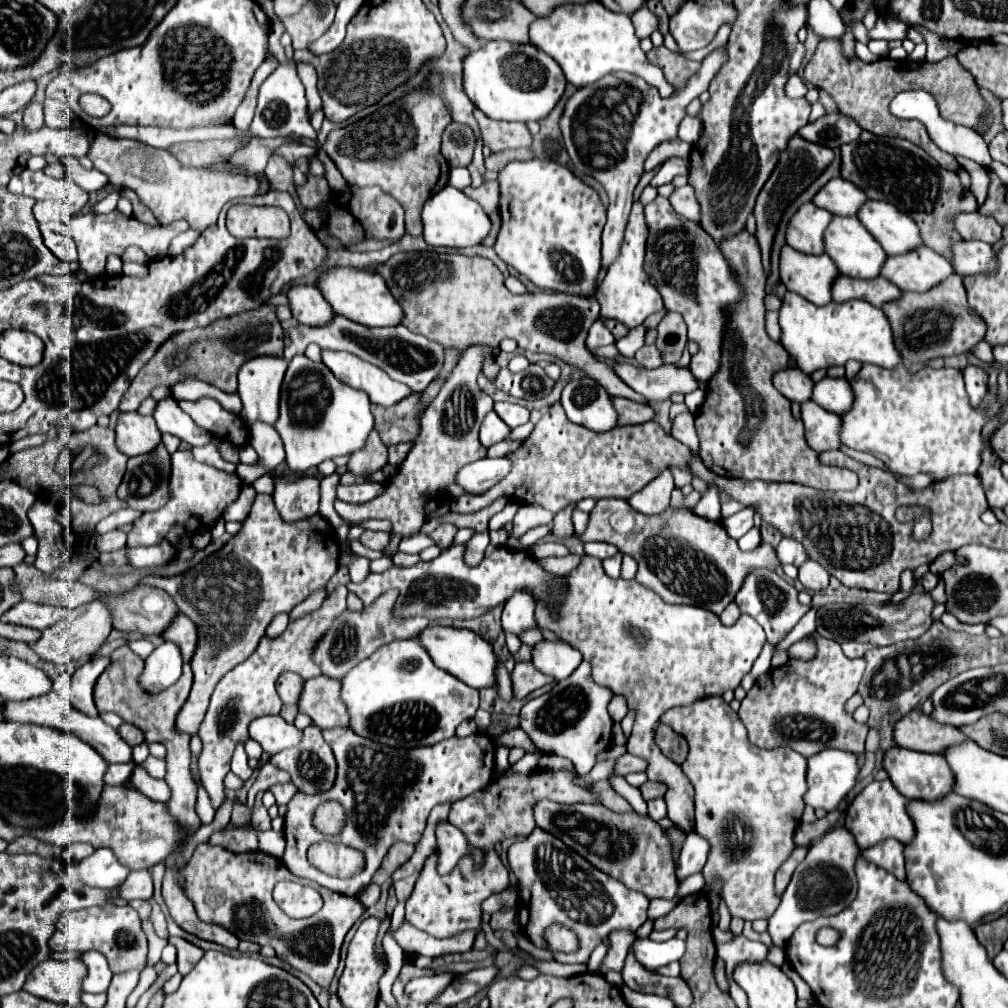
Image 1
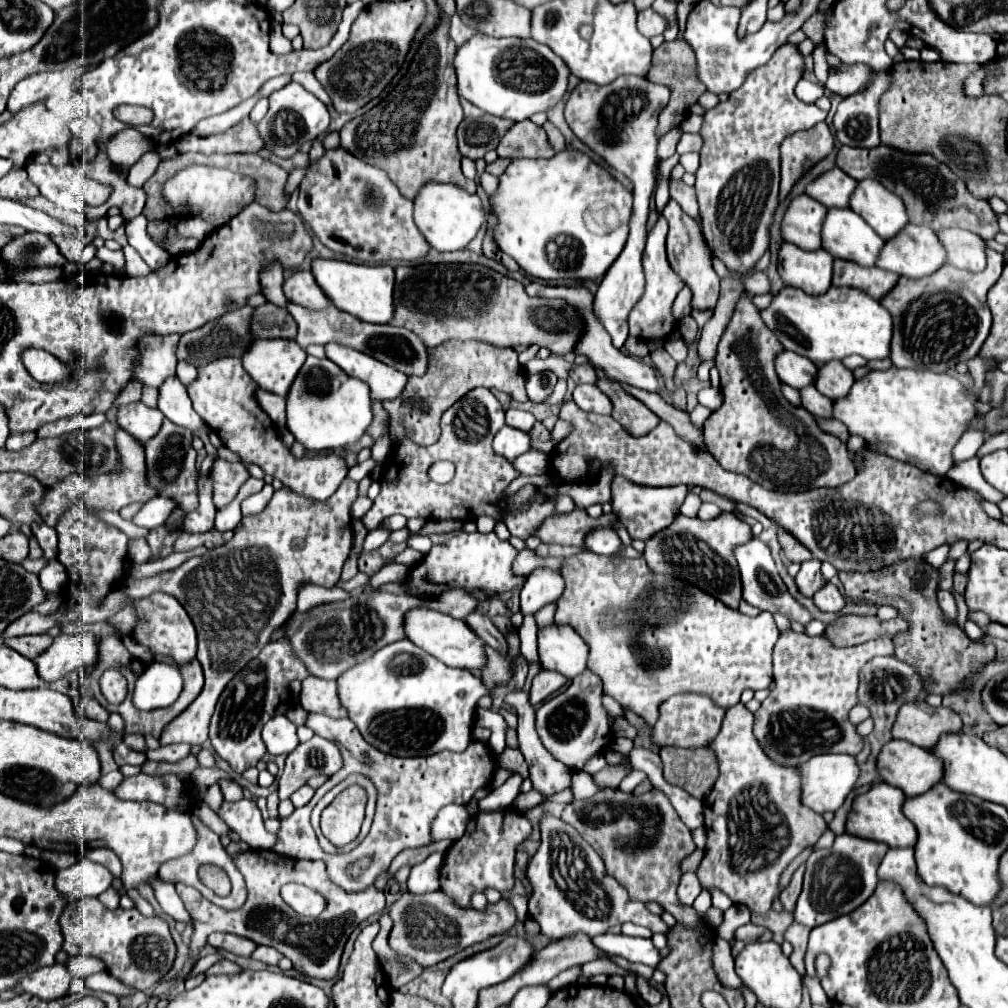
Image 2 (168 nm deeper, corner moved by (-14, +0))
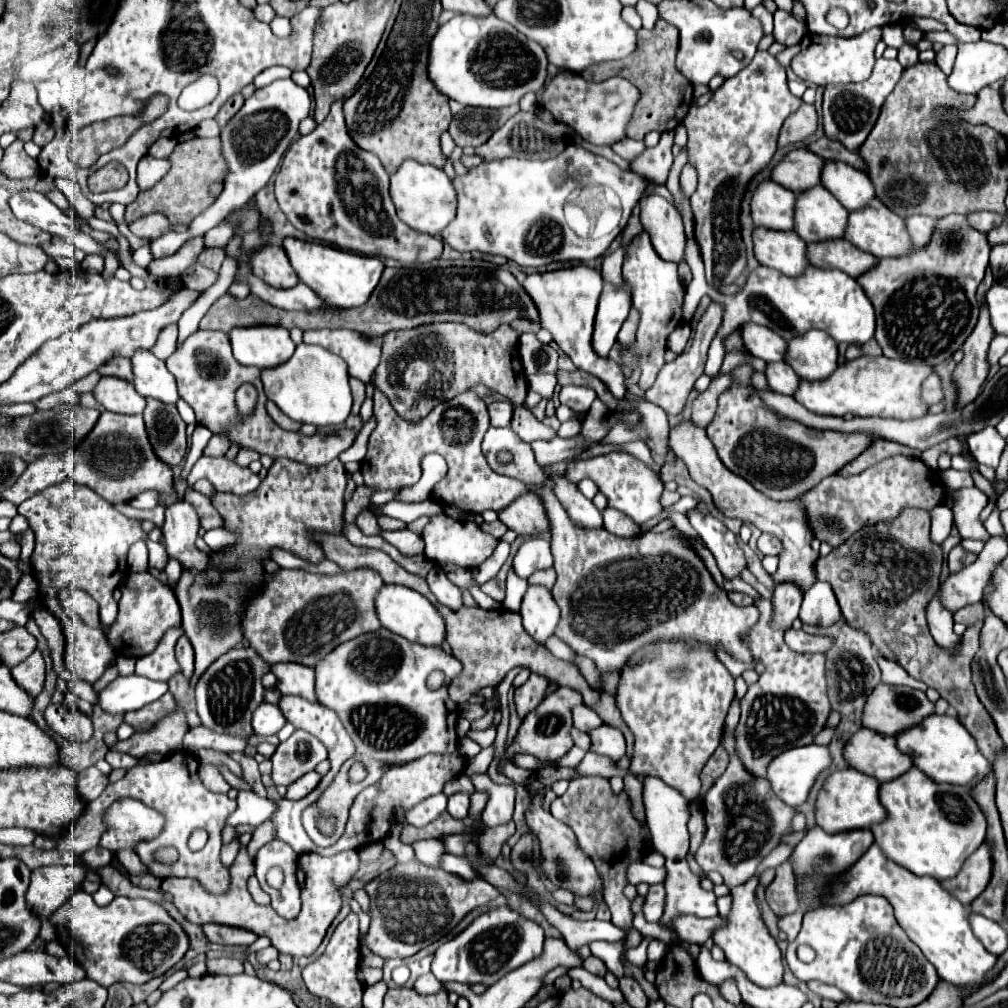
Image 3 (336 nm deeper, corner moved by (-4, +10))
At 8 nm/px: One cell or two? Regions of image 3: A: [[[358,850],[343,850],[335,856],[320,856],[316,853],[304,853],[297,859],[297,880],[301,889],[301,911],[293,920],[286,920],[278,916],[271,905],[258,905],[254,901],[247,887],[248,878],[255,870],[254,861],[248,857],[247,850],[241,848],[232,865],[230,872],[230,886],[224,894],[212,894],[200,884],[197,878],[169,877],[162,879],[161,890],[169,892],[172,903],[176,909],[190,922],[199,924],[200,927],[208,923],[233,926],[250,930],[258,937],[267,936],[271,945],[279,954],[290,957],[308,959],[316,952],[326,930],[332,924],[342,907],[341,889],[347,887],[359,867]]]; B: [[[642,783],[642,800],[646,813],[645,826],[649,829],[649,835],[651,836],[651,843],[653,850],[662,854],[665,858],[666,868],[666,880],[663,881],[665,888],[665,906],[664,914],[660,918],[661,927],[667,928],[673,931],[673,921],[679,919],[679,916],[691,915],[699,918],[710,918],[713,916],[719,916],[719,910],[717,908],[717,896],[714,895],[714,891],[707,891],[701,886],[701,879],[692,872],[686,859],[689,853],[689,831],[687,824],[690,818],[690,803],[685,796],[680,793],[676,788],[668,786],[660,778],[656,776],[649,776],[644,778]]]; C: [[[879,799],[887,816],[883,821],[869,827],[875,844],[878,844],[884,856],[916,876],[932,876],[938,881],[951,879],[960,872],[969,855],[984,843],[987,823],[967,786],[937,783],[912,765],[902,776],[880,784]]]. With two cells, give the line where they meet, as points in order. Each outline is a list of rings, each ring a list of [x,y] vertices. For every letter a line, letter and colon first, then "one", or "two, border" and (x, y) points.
A: one
B: one
C: one

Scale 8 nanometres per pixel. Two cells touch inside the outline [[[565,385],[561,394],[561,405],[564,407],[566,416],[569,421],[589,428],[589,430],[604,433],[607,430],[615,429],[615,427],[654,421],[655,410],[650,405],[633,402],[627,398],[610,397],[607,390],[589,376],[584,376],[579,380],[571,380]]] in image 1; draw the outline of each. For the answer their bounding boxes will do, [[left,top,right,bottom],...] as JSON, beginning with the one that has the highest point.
[[561,376,618,433],[611,397,655,427]]

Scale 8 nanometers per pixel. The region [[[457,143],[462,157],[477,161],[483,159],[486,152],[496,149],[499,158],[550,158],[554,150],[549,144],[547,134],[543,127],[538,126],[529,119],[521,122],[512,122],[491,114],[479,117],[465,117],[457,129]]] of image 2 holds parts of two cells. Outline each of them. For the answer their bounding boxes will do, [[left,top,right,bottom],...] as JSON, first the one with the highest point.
[[457,114,514,161],[495,119,555,159]]

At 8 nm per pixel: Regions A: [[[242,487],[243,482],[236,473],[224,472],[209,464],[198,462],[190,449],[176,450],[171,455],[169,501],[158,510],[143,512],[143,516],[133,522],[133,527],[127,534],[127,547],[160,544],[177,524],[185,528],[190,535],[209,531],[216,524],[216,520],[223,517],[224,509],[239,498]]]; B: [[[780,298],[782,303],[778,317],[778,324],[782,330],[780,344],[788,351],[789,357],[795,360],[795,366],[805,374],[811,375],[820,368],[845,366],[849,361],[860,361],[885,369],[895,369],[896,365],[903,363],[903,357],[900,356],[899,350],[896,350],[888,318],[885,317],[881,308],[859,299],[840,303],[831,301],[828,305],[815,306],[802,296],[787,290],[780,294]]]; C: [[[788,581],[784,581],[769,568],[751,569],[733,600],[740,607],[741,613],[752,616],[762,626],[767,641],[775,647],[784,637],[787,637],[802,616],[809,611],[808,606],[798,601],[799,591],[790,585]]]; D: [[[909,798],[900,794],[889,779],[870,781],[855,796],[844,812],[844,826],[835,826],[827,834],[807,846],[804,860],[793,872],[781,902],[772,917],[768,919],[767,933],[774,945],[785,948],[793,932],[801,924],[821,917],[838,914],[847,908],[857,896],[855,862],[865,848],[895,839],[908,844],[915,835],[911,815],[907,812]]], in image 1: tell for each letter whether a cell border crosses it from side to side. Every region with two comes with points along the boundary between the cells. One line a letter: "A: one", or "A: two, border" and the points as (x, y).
A: one
B: one
C: one
D: two, border (843, 826), (850, 832), (861, 850)

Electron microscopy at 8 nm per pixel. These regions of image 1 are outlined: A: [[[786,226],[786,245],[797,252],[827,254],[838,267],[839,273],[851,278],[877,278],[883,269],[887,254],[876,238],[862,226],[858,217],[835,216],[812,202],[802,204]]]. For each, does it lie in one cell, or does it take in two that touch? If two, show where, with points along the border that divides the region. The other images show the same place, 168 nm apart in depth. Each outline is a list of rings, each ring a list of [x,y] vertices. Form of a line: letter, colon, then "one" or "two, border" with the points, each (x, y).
A: two, border (833, 215), (823, 232), (824, 252)

